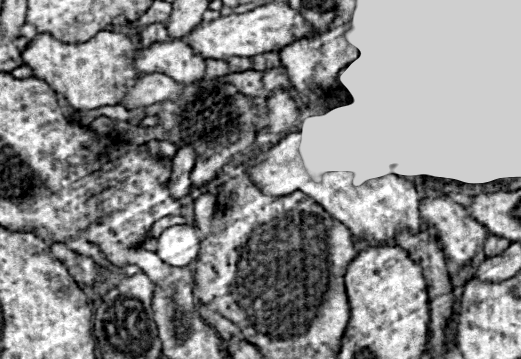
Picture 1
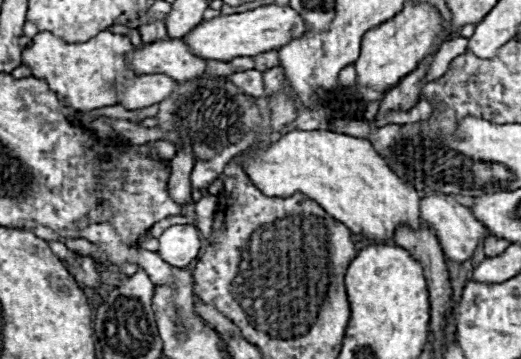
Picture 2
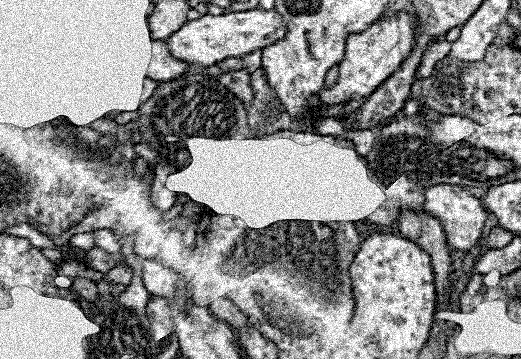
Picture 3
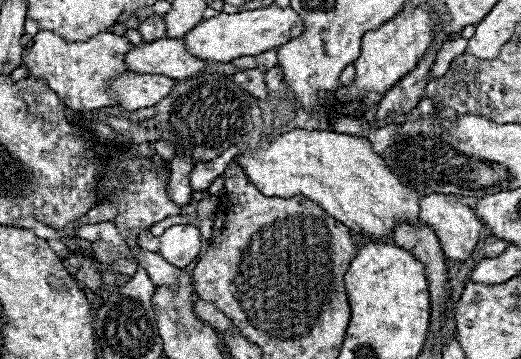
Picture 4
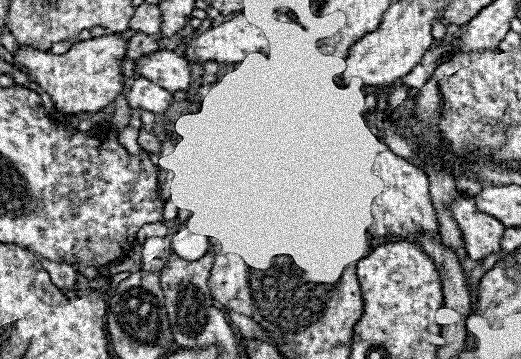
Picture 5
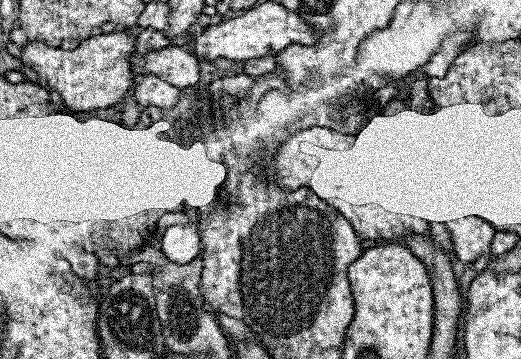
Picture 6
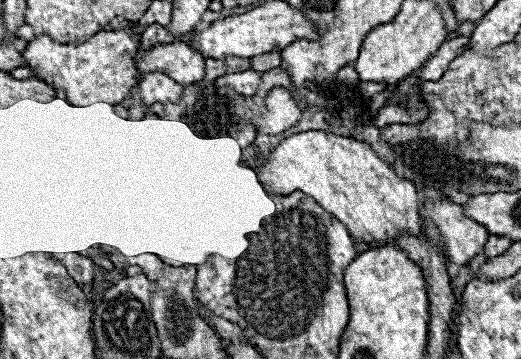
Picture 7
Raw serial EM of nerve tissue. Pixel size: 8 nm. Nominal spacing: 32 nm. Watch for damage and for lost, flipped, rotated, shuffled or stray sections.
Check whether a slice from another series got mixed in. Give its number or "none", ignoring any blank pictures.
none

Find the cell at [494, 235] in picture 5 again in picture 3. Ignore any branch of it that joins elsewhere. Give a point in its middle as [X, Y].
[462, 216]

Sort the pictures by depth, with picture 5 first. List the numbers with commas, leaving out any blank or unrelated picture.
5, 6, 7, 1, 2, 4, 3

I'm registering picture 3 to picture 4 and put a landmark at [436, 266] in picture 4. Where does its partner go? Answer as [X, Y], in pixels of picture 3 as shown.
[441, 257]

